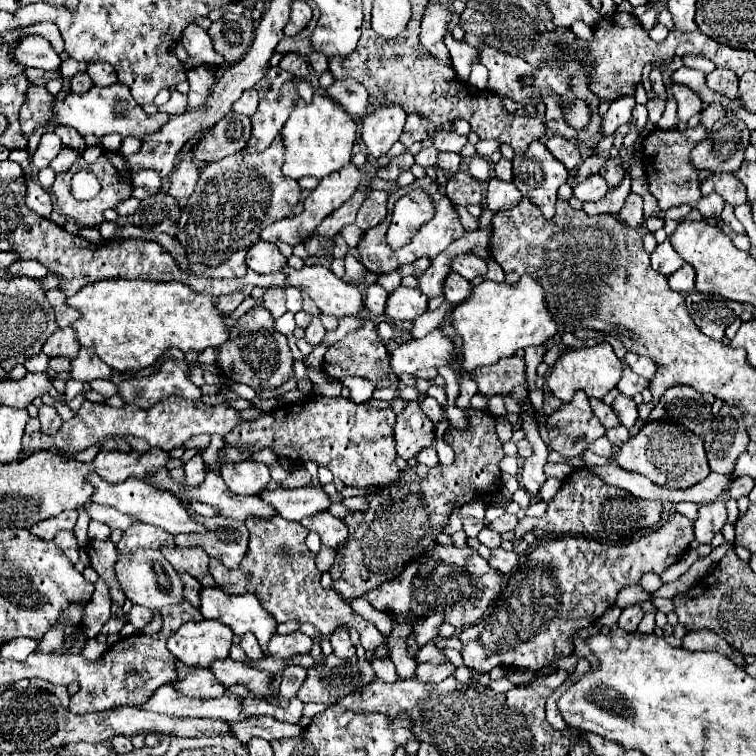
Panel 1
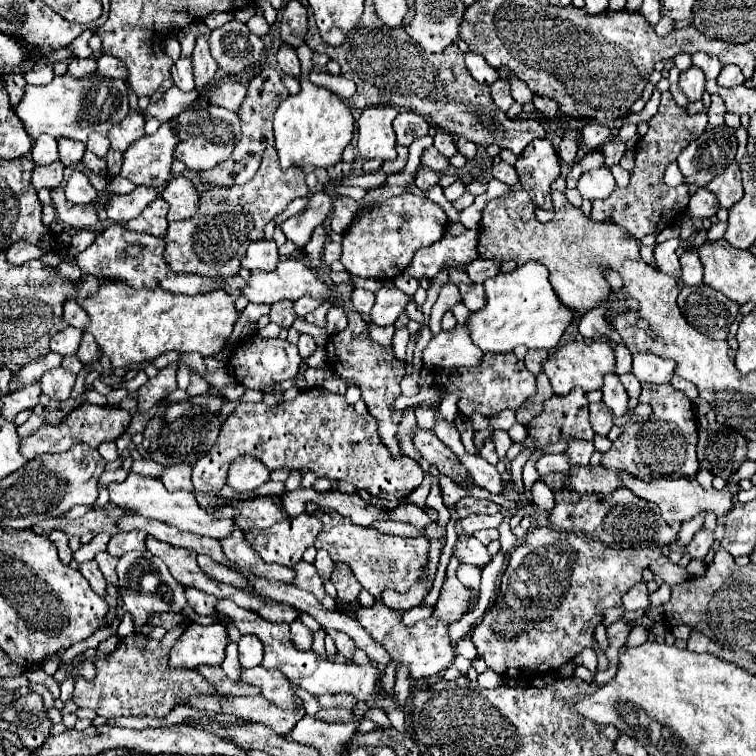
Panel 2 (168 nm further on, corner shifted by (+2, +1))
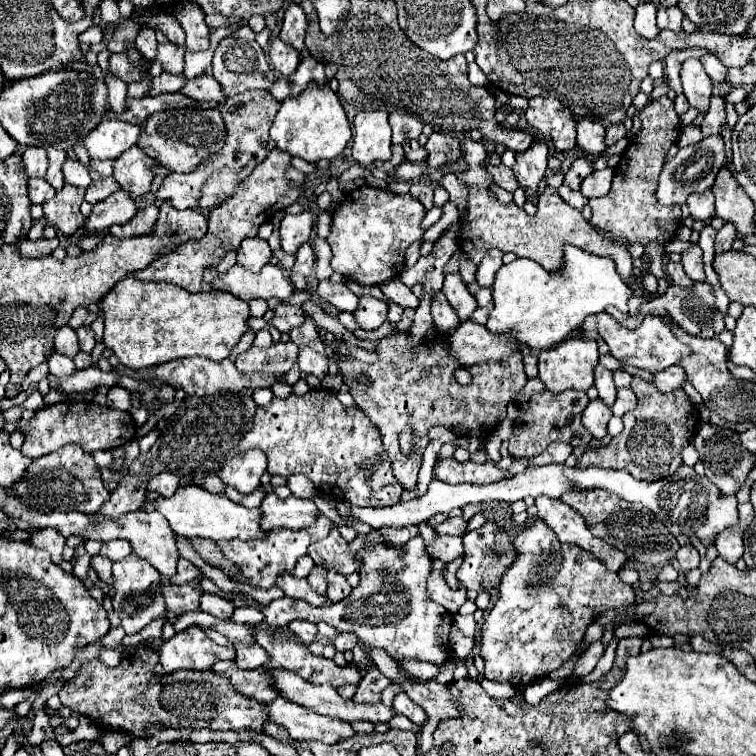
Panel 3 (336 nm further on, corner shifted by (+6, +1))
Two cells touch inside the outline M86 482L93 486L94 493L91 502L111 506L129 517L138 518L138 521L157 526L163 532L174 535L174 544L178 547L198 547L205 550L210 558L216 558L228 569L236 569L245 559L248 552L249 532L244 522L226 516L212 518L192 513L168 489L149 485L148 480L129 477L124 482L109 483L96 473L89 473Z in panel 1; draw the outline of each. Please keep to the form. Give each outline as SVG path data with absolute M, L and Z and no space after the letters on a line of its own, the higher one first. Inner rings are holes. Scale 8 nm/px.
M89 473L86 482L93 486L94 493L90 497L91 502L105 506L111 506L129 517L138 518L138 521L157 526L163 532L178 536L181 533L204 533L204 524L198 524L192 516L192 512L182 503L182 499L176 498L168 489L149 485L148 480L129 477L124 482L109 483L96 473Z
M192 513L198 524L204 524L204 533L181 533L174 536L178 547L198 547L210 558L216 558L228 569L236 569L248 552L249 532L244 522L226 516L212 518Z

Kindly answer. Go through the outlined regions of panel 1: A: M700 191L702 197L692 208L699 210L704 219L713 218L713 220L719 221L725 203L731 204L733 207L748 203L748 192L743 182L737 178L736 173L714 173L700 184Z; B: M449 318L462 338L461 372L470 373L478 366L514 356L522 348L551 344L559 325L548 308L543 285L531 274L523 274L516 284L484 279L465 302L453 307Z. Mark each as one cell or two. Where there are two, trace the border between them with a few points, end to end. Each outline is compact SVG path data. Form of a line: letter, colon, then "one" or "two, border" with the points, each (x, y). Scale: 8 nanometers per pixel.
A: two, border (702, 196), (716, 192), (726, 202)
B: one

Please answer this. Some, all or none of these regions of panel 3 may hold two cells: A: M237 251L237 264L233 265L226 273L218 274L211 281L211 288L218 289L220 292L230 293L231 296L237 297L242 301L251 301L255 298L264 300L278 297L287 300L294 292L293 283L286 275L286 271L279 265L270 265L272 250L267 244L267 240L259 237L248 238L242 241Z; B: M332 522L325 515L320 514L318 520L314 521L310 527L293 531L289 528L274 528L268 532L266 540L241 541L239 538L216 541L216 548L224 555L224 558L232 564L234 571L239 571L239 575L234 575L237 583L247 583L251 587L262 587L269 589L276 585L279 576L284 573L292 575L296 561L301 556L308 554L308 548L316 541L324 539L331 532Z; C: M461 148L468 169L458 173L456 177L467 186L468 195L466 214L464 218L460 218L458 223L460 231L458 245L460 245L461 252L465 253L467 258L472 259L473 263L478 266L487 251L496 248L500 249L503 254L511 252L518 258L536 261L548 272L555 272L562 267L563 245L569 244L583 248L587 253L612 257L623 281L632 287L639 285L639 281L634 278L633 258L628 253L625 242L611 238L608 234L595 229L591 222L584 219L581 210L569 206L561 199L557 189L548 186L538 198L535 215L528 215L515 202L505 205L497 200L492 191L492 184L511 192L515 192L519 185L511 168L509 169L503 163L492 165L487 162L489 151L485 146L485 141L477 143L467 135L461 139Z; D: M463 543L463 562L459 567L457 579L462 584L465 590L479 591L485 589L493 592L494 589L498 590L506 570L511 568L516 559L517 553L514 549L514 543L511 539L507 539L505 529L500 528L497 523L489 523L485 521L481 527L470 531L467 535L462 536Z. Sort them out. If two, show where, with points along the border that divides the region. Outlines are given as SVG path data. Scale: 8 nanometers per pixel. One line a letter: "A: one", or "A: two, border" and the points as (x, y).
A: two, border (268, 264), (254, 272), (238, 264), (236, 265)
B: one
C: two, border (486, 161), (482, 164), (482, 167), (490, 176), (492, 183)
D: one

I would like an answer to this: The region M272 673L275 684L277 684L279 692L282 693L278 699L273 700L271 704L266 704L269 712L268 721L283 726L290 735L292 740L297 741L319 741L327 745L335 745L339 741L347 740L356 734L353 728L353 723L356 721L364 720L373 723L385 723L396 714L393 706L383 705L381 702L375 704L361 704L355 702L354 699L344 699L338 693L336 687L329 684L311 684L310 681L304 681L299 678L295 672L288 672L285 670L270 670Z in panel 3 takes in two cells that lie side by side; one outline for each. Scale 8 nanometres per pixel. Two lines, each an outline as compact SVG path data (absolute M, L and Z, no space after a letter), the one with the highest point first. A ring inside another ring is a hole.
M270 670L270 673L272 673L274 677L279 692L282 693L282 696L284 696L287 701L301 705L301 707L307 707L307 709L313 709L313 711L321 715L343 719L353 724L360 720L373 723L385 723L390 721L396 714L393 706L383 705L381 702L376 702L375 704L361 704L355 702L354 699L344 699L338 693L336 687L329 684L311 684L310 681L304 681L304 679L299 678L299 675L295 674L295 672Z
M284 696L266 704L269 712L268 721L283 726L292 740L319 741L327 745L335 745L356 734L350 721L328 717L301 707Z

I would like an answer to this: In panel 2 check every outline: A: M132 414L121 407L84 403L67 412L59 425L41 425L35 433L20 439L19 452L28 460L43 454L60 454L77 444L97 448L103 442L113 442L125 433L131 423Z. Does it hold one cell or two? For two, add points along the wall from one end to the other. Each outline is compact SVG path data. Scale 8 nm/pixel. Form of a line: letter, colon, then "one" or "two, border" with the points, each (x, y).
A: one

